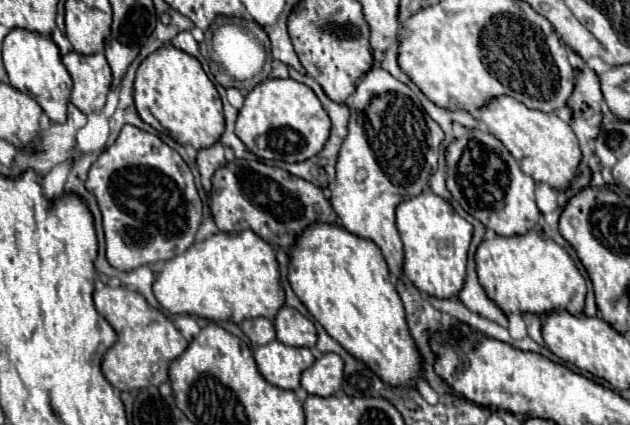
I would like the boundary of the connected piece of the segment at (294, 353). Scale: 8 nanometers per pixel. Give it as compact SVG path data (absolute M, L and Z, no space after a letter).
M271 341L255 349L255 361L261 375L279 389L299 389L301 373L313 365L315 357L307 347L289 347L281 341Z

